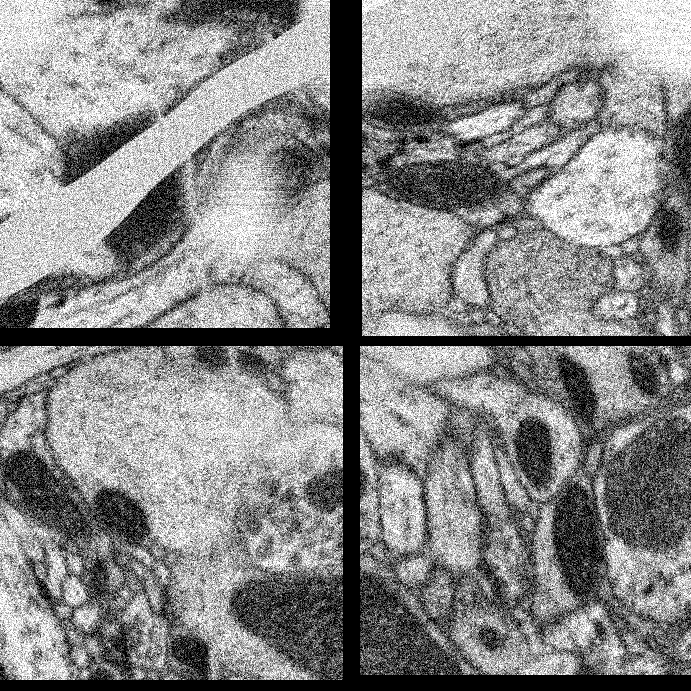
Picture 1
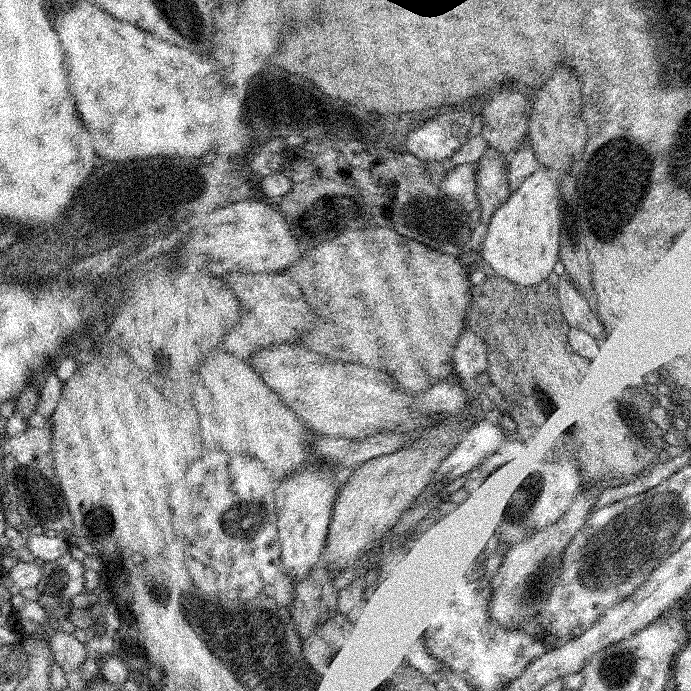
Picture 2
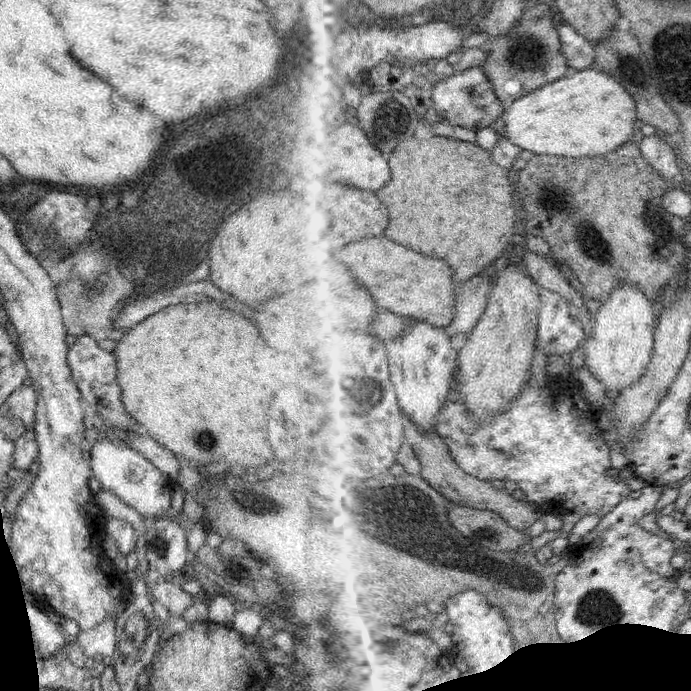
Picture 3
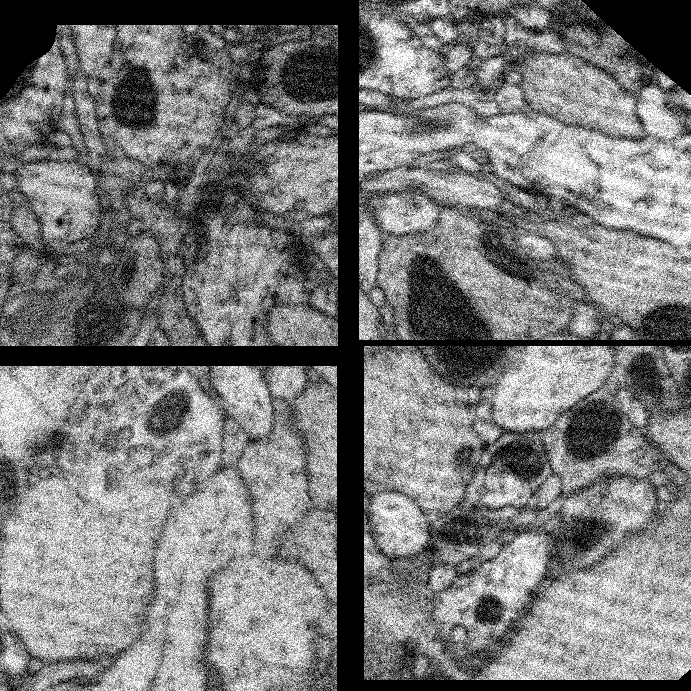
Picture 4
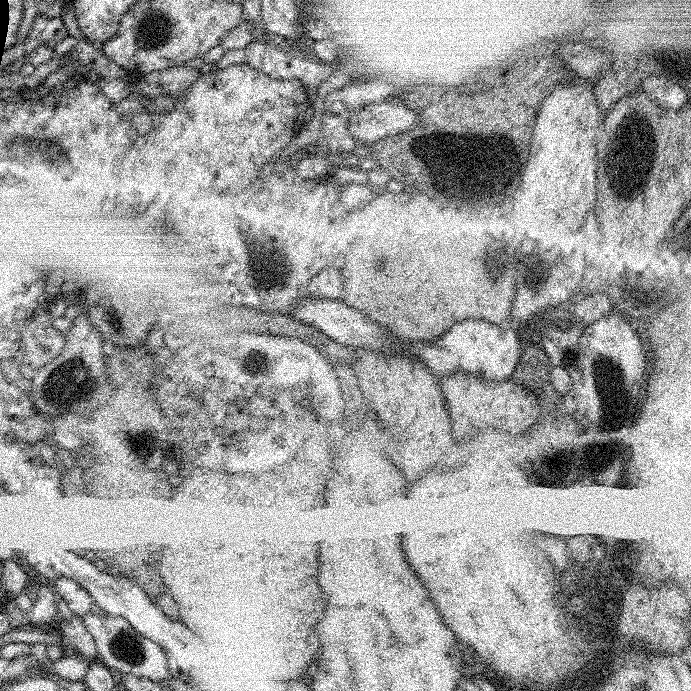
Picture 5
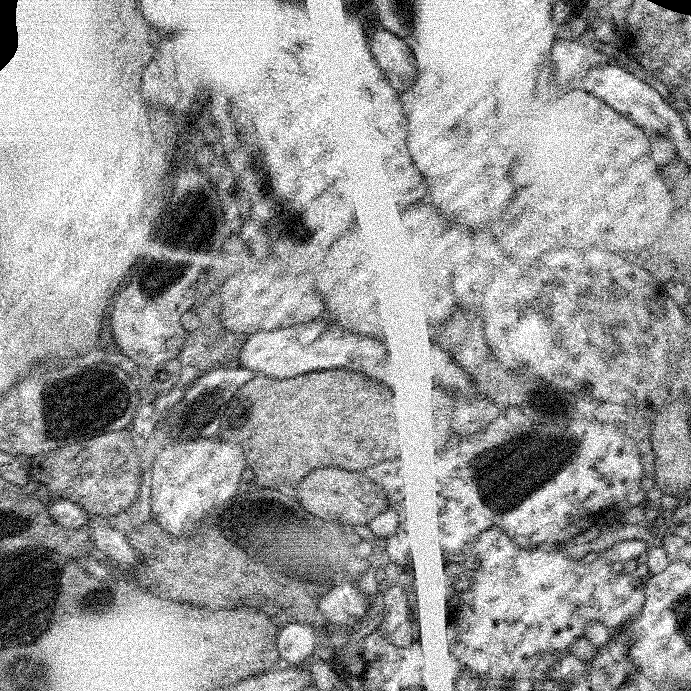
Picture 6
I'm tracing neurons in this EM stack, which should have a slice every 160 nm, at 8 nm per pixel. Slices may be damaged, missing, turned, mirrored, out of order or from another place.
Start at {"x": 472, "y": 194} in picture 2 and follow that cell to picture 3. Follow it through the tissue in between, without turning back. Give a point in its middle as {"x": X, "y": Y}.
{"x": 469, "y": 101}

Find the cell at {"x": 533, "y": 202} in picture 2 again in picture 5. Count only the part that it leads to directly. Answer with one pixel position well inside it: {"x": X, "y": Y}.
{"x": 559, "y": 177}

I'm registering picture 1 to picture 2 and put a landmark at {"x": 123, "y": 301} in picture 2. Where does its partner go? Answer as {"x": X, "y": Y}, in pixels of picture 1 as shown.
{"x": 141, "y": 308}

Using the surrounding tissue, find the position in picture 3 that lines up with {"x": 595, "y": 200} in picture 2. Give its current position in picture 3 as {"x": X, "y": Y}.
{"x": 686, "y": 86}

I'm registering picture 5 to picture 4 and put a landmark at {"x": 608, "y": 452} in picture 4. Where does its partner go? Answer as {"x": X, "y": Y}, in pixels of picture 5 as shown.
{"x": 659, "y": 163}

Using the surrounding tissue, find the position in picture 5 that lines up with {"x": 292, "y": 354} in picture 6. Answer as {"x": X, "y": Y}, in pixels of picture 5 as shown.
{"x": 468, "y": 353}

